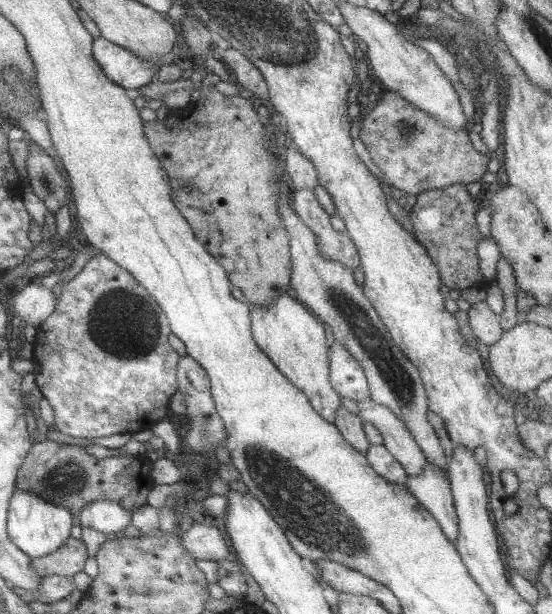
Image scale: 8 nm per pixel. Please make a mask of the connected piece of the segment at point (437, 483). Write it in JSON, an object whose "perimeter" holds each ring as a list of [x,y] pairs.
{"perimeter":[[[428,462],[419,474],[408,476],[406,489],[418,503],[437,521],[447,540],[455,545],[458,518],[454,509],[446,470]]]}

